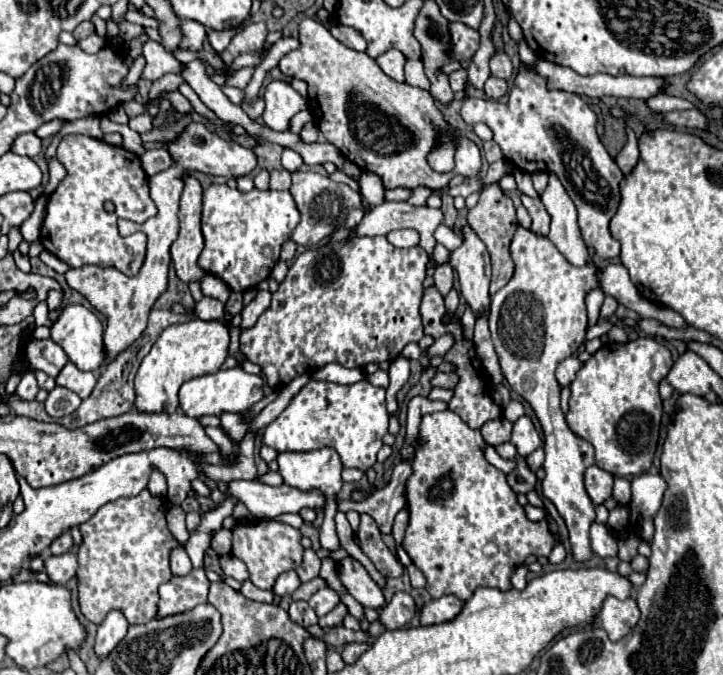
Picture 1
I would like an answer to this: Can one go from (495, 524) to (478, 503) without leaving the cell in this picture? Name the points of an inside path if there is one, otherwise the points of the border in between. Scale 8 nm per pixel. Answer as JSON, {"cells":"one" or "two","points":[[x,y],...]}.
{"cells":"one","points":[[484,517]]}

